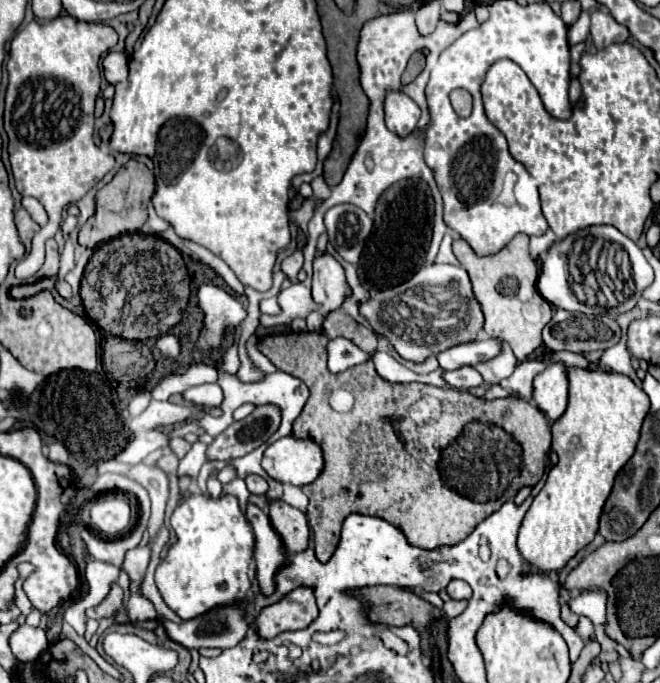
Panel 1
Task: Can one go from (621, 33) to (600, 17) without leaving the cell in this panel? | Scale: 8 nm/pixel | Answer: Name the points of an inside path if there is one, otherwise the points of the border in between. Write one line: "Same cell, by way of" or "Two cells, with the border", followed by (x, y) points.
Same cell, by way of (607, 33)

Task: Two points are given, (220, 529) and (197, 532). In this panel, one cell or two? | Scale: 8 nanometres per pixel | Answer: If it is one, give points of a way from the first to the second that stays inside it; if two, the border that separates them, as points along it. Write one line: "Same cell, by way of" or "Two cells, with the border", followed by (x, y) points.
Same cell, by way of (210, 535)

